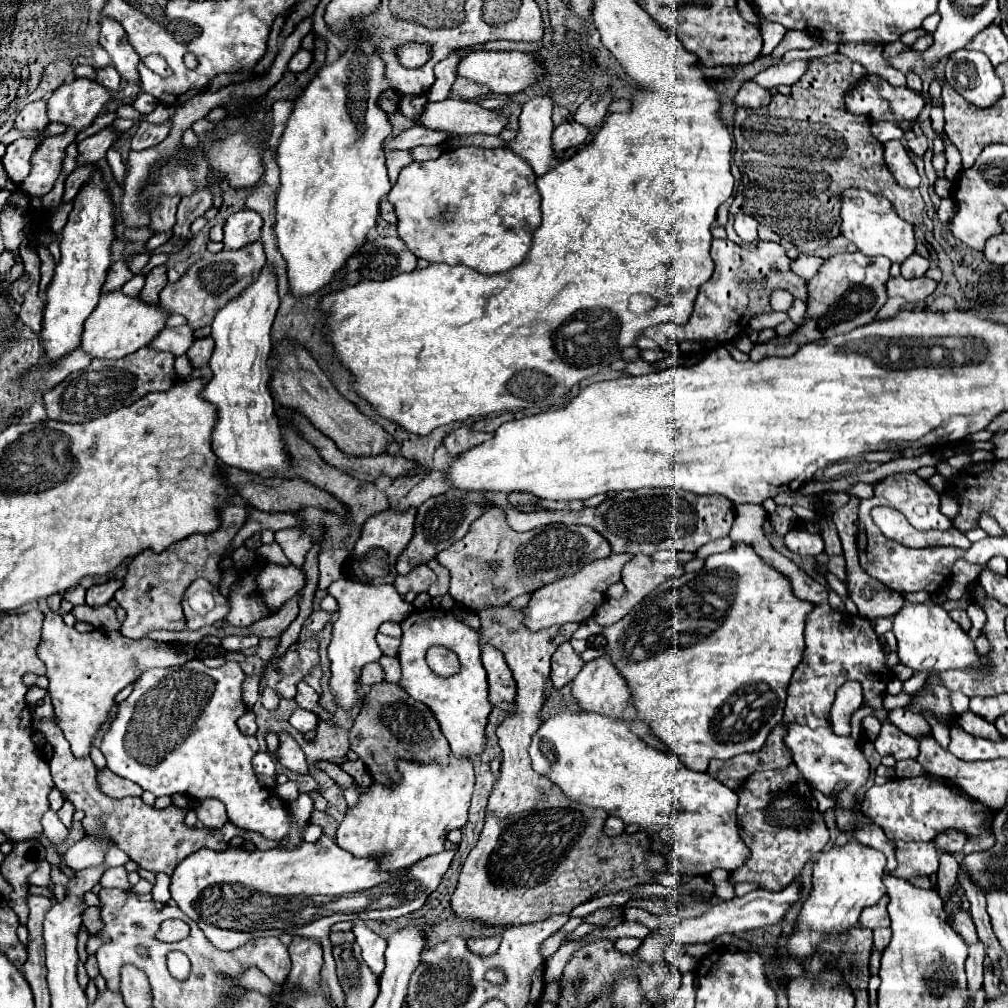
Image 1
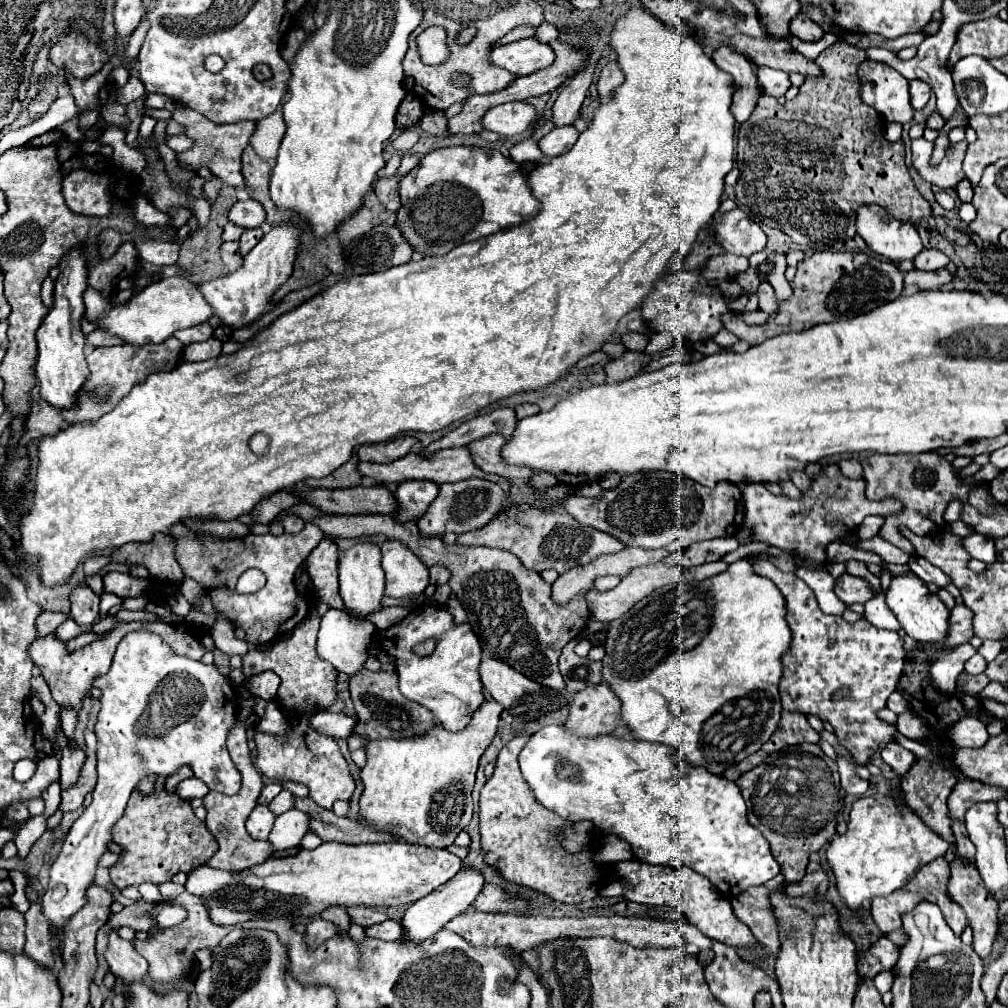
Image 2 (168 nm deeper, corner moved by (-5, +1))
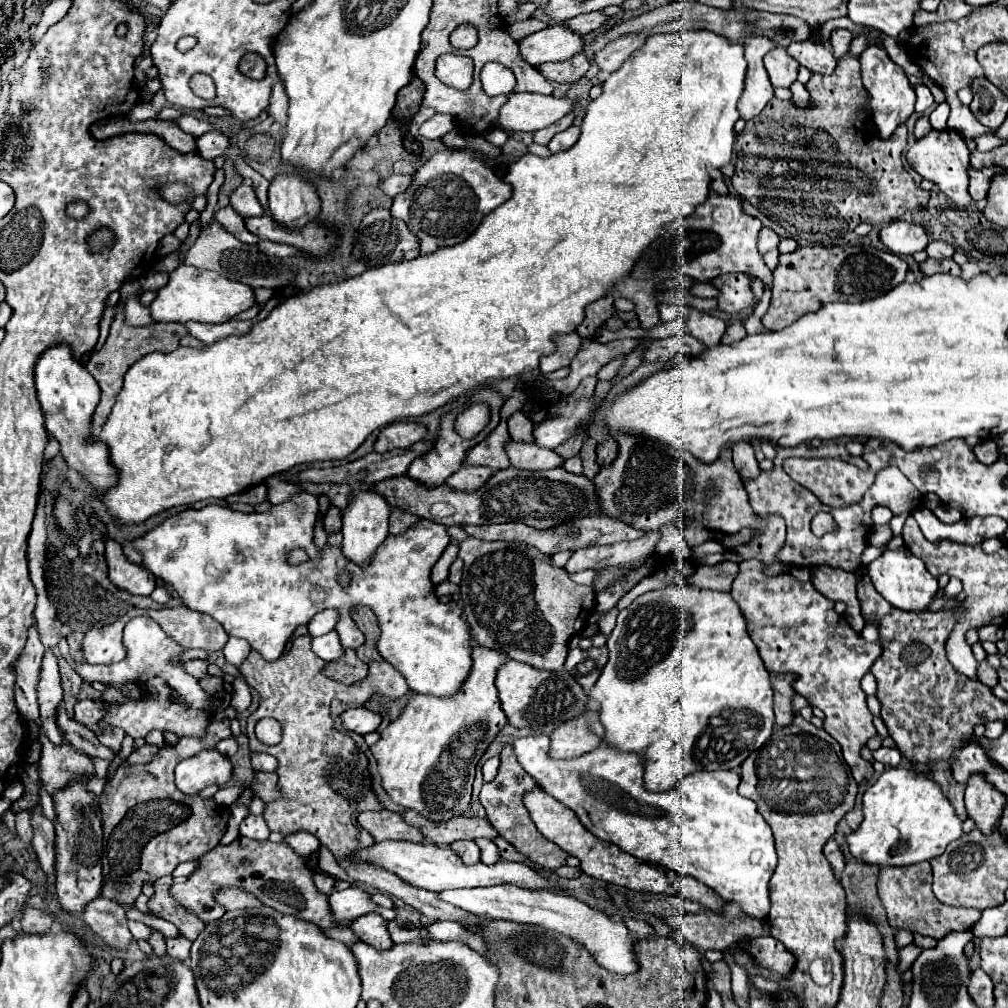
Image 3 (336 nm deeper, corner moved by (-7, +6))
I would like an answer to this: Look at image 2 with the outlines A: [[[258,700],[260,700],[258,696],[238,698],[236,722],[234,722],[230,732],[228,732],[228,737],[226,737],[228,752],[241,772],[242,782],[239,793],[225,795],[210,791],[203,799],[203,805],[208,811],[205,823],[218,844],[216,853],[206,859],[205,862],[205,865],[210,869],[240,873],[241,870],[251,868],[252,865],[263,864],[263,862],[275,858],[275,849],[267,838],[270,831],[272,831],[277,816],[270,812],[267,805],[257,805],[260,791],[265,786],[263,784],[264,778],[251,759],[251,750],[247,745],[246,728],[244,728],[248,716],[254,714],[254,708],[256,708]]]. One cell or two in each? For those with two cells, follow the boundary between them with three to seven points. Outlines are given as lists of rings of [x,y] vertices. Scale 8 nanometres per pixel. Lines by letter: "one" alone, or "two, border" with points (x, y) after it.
A: two, border (256, 804), (247, 816), (244, 827), (252, 837), (266, 839)

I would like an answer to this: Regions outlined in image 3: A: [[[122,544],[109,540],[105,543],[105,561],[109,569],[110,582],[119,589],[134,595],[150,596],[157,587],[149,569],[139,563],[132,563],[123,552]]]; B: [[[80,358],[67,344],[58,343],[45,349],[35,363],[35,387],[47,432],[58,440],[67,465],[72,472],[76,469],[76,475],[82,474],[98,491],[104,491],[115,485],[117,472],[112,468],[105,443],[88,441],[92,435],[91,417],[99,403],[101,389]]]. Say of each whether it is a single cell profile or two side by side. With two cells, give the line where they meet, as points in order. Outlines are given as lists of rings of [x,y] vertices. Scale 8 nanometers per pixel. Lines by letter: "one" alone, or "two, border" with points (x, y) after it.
A: one
B: one

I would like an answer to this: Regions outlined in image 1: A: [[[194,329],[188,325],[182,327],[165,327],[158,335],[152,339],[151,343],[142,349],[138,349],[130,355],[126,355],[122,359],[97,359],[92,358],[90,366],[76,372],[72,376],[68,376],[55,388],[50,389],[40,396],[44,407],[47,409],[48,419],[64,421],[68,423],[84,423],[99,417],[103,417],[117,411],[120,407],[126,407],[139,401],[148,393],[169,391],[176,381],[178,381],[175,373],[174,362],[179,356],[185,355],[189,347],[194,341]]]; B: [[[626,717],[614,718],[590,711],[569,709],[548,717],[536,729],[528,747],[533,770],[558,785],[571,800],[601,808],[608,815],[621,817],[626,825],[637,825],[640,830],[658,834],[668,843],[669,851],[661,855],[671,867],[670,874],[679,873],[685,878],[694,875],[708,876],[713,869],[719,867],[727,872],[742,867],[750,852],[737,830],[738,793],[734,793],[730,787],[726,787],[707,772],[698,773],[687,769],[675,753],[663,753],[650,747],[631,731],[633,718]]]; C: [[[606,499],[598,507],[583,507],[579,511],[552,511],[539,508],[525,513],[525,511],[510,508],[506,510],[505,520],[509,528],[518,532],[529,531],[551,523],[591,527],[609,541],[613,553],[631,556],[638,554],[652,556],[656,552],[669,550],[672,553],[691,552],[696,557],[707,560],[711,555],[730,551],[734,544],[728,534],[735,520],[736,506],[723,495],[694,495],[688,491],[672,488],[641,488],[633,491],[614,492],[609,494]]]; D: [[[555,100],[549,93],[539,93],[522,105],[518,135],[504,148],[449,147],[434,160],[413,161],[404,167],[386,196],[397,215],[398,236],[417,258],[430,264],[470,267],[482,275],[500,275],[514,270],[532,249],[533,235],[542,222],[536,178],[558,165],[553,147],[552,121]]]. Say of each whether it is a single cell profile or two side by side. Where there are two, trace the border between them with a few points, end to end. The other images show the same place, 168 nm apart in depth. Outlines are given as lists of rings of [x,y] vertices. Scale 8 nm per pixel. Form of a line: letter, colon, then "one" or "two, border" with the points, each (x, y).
A: two, border (148, 345), (153, 350), (167, 351), (176, 357)
B: one
C: two, border (727, 536), (724, 535), (705, 542), (693, 553)
D: two, border (507, 148), (517, 152), (532, 168), (536, 177)

